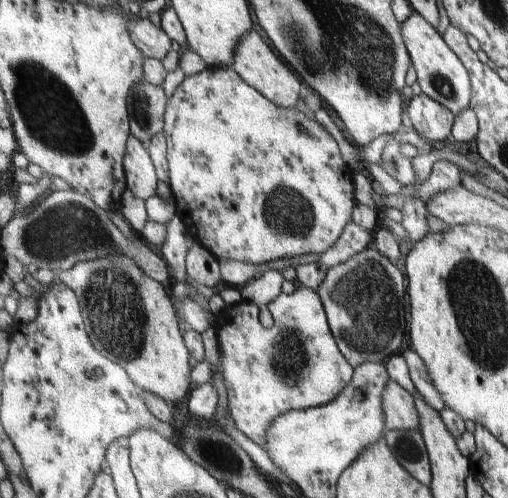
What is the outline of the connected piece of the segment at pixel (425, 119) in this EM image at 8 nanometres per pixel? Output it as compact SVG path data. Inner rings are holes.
M423 92L409 102L408 114L413 128L426 142L446 140L452 134L455 112Z

